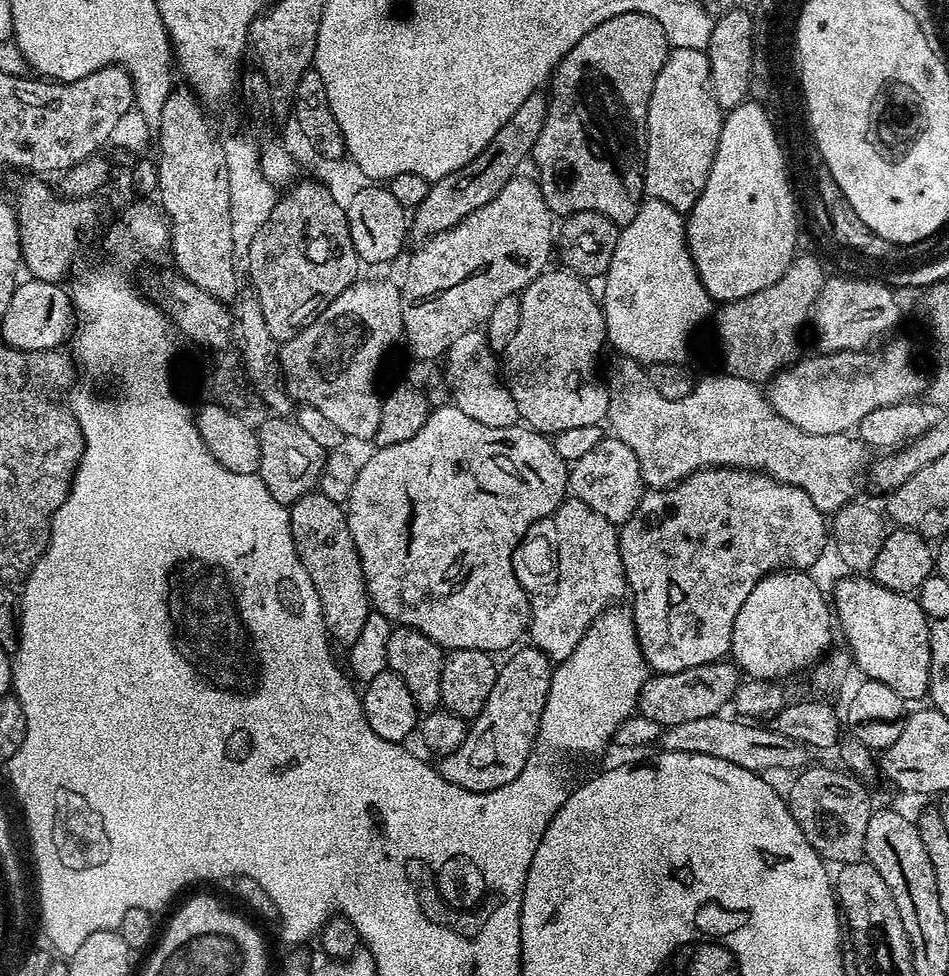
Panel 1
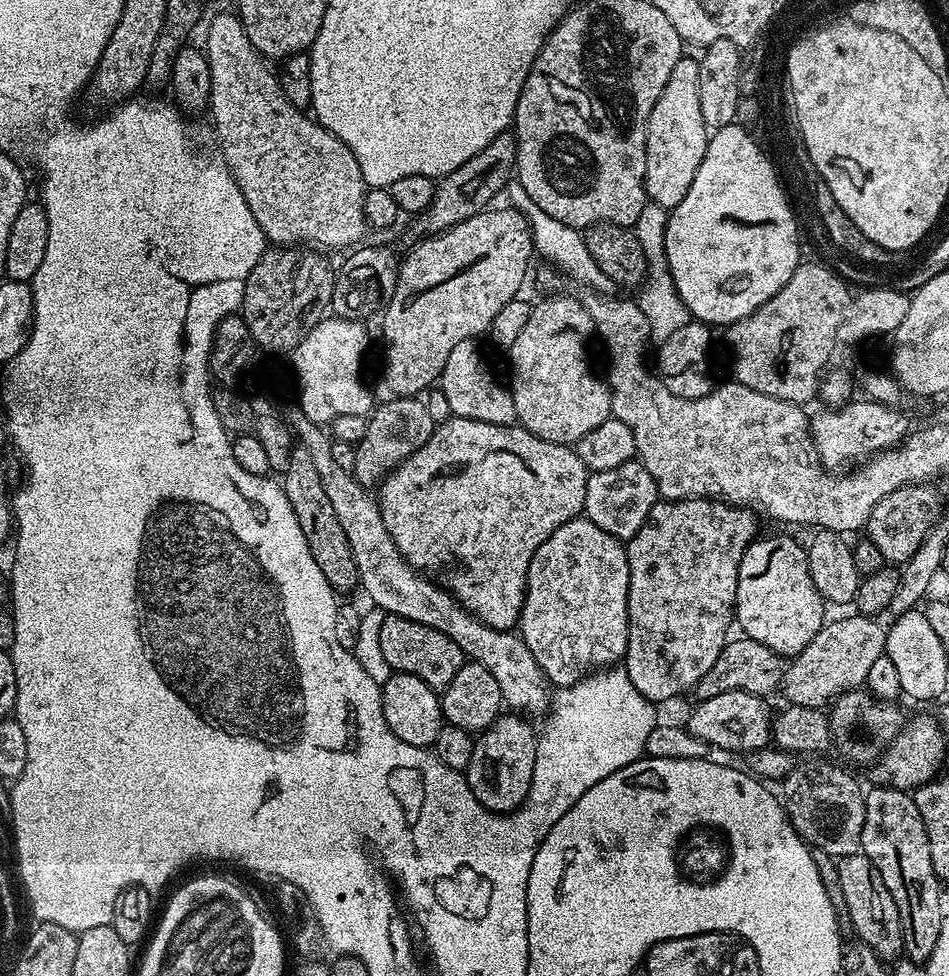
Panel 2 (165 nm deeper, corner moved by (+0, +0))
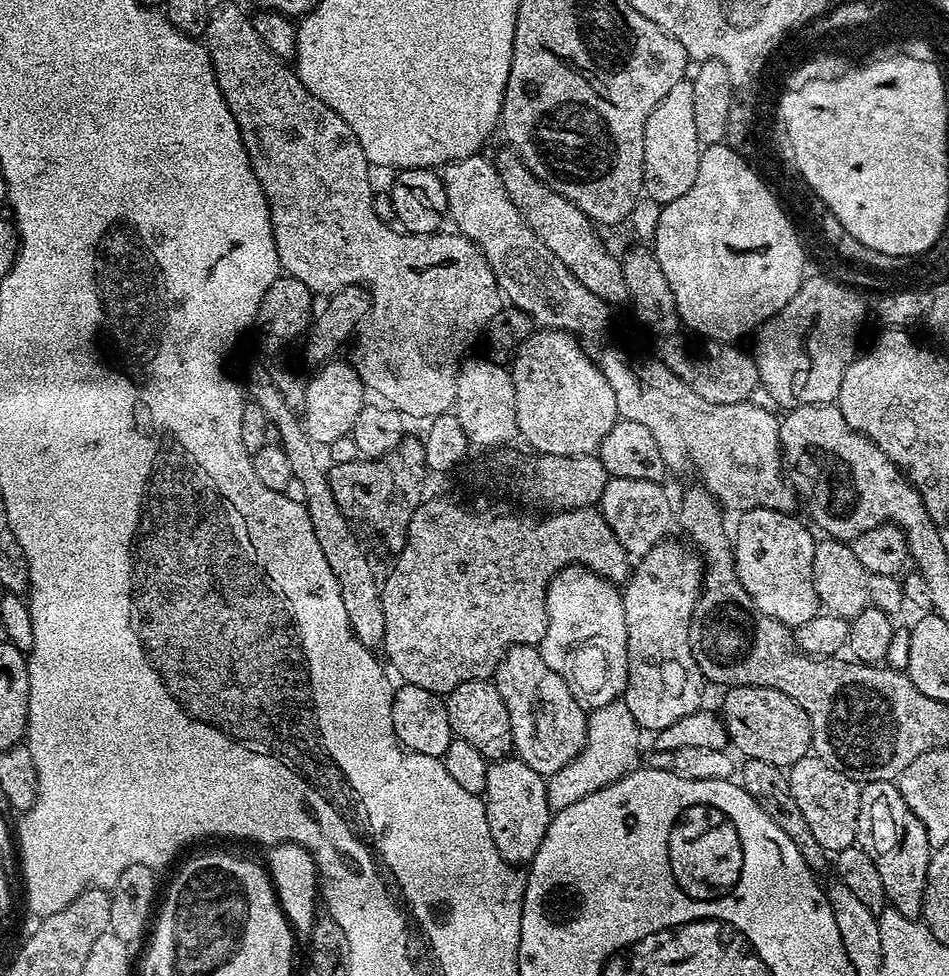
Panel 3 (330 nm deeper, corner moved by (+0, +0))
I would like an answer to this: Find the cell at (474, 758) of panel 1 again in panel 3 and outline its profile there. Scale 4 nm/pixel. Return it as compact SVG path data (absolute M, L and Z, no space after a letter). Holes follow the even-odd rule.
M518 758L493 760L486 770L486 786L482 796L486 822L500 856L513 866L527 865L534 858L538 846L542 846L542 838L546 838L548 824L554 815L545 777L530 770L530 766Z

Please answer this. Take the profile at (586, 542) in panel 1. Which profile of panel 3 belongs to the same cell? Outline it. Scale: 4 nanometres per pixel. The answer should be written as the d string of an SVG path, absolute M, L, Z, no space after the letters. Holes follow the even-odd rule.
M578 564L554 574L546 590L546 634L538 645L542 658L585 710L621 699L628 681L626 610L621 589L597 572Z

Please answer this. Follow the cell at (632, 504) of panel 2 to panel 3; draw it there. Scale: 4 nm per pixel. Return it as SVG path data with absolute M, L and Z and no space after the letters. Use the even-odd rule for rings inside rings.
M613 476L602 490L598 511L604 515L605 522L614 530L614 538L622 542L629 557L639 558L665 539L668 519L673 519L674 508L668 505L668 496L660 489L661 485L654 480L638 478L618 478Z

